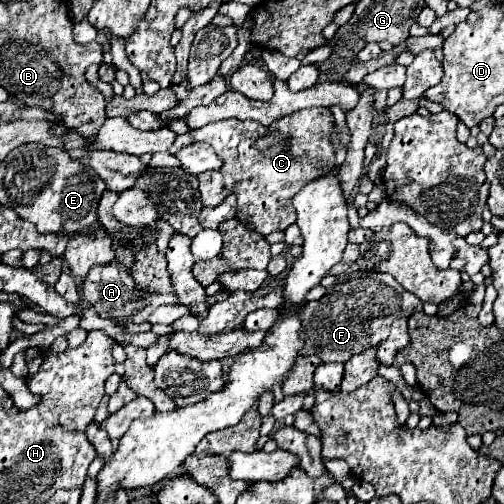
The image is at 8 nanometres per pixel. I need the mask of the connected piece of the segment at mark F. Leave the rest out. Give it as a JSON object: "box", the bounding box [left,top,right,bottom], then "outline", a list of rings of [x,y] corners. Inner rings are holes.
{"box":[298,271,422,363],"outline":[[[350,271],[336,277],[336,283],[326,289],[324,297],[306,303],[298,317],[302,329],[298,333],[304,347],[302,355],[318,355],[324,363],[346,363],[352,355],[358,355],[370,347],[376,347],[390,333],[390,325],[398,315],[410,317],[422,309],[422,301],[400,287],[400,283],[388,273],[376,271]]]}

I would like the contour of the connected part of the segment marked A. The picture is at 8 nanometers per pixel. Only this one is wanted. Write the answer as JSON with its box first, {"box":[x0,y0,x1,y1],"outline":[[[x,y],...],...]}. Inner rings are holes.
{"box":[82,261,178,325],"outline":[[[112,261],[112,263],[98,263],[90,269],[90,273],[84,277],[84,283],[82,283],[82,297],[86,303],[90,303],[98,315],[102,317],[110,317],[112,321],[120,323],[120,325],[128,325],[128,323],[144,323],[148,321],[148,315],[162,303],[172,303],[176,305],[178,299],[176,295],[150,295],[146,291],[138,291],[134,287],[134,281],[130,279],[128,271]]]}

